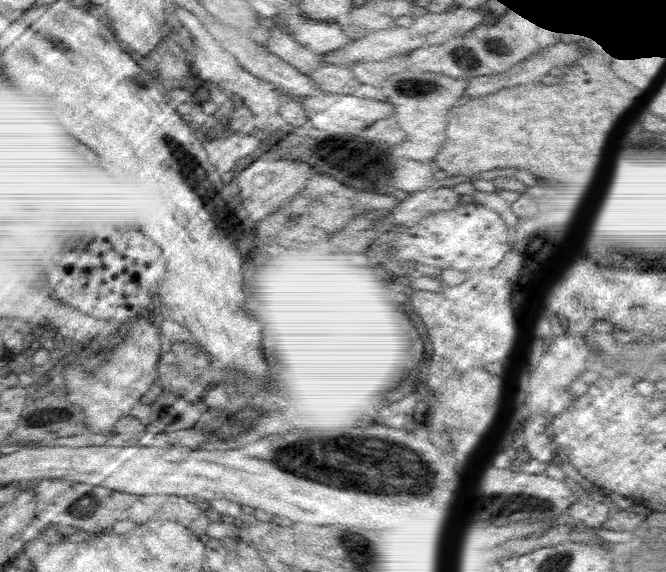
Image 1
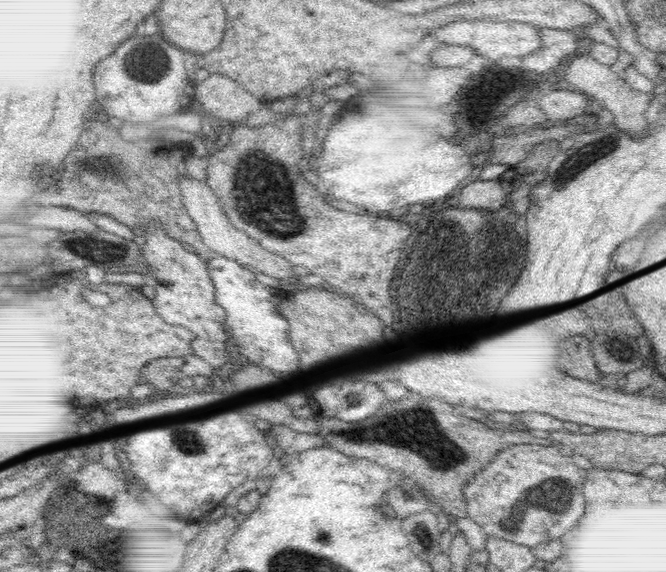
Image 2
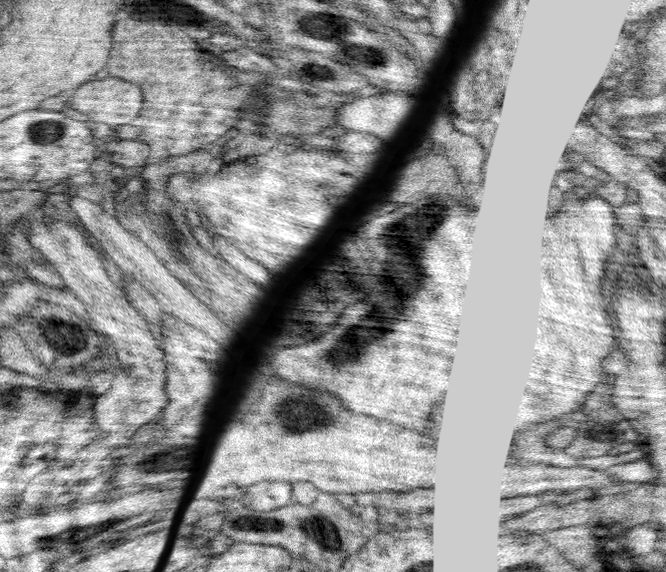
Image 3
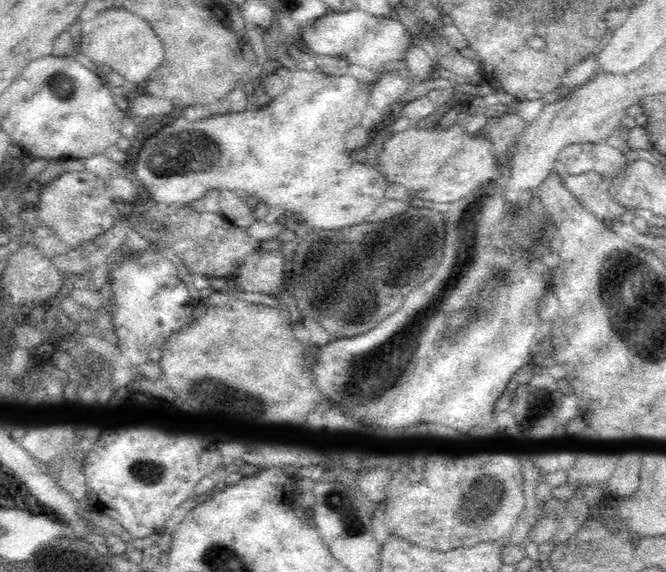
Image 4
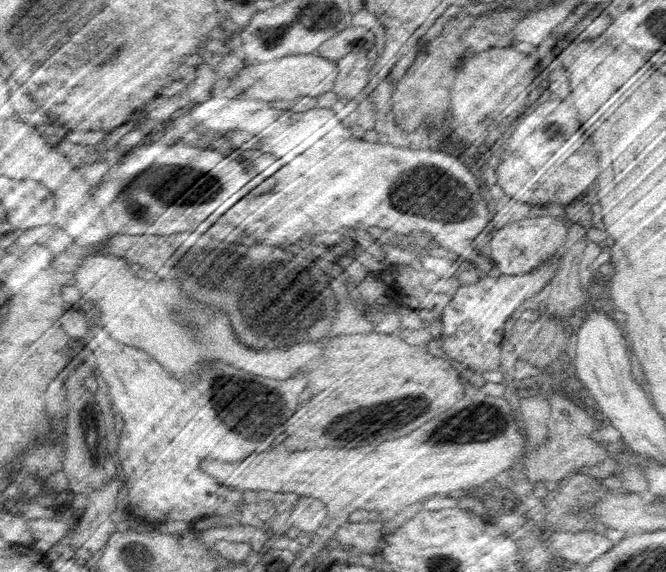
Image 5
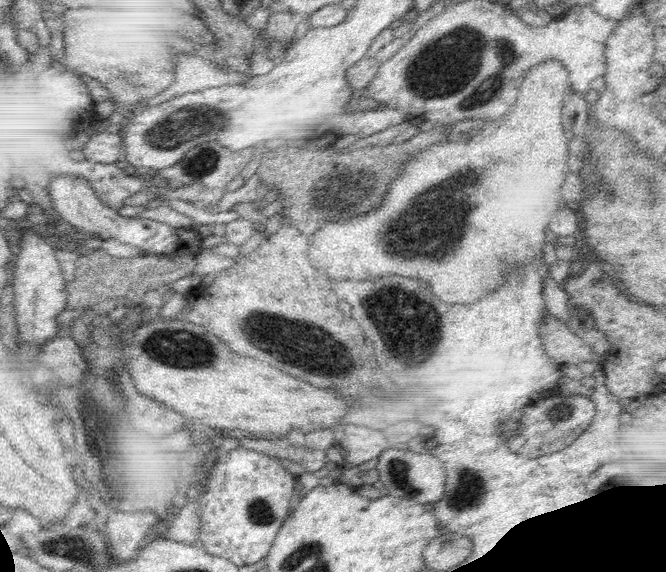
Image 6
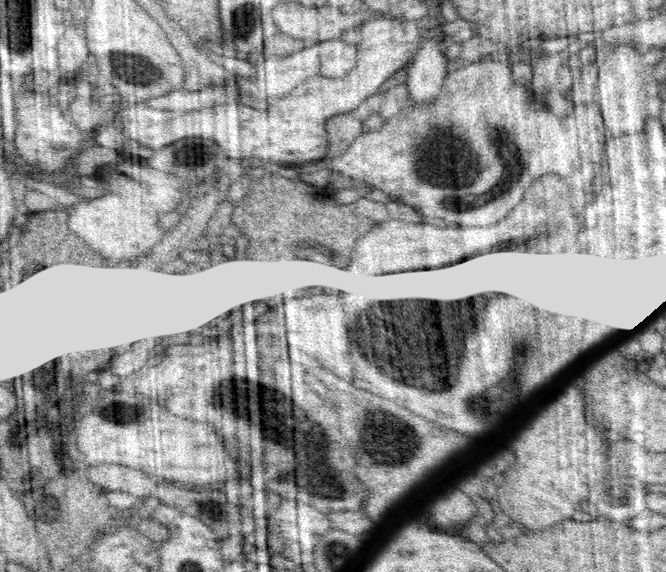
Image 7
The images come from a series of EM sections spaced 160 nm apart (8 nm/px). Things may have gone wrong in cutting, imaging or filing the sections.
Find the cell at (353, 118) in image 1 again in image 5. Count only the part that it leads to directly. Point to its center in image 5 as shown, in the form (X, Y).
(284, 79)

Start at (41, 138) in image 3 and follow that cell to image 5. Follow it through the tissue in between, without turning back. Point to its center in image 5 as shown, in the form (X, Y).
(545, 159)

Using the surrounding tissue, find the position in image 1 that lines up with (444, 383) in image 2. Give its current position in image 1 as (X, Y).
(333, 517)

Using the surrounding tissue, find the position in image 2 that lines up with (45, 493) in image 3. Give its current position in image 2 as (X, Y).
(143, 383)

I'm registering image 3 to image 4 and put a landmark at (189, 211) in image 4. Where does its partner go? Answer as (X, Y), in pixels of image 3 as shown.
(165, 247)

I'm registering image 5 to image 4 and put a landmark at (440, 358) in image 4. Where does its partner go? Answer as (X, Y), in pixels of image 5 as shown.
(170, 369)

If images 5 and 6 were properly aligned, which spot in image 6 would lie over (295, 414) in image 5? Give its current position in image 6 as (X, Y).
(362, 326)

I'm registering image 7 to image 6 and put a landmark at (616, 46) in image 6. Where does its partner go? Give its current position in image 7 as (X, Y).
(622, 151)

